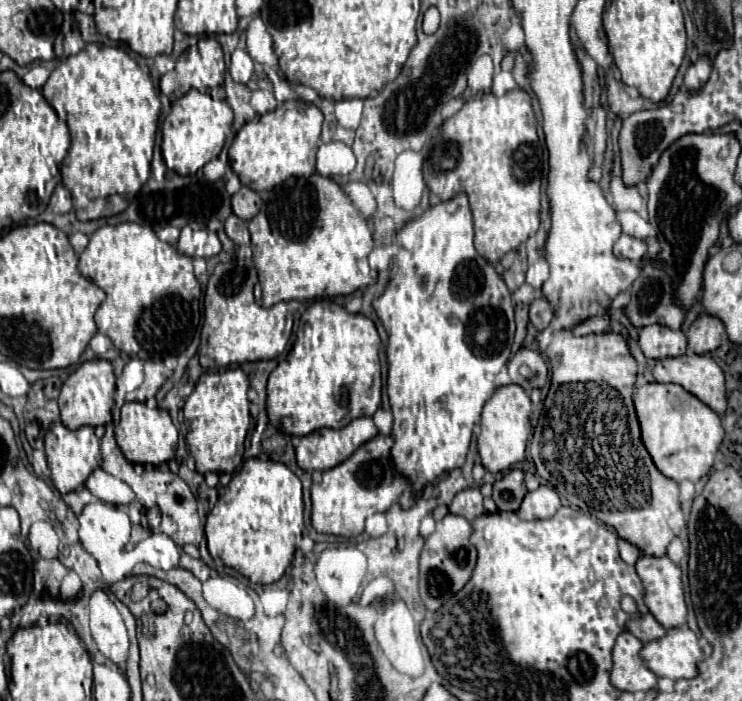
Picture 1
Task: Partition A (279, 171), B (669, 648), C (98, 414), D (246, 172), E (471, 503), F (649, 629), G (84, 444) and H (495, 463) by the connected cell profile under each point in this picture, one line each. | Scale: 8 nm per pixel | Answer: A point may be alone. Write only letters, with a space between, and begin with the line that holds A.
A D
B
C
E
F
G
H

